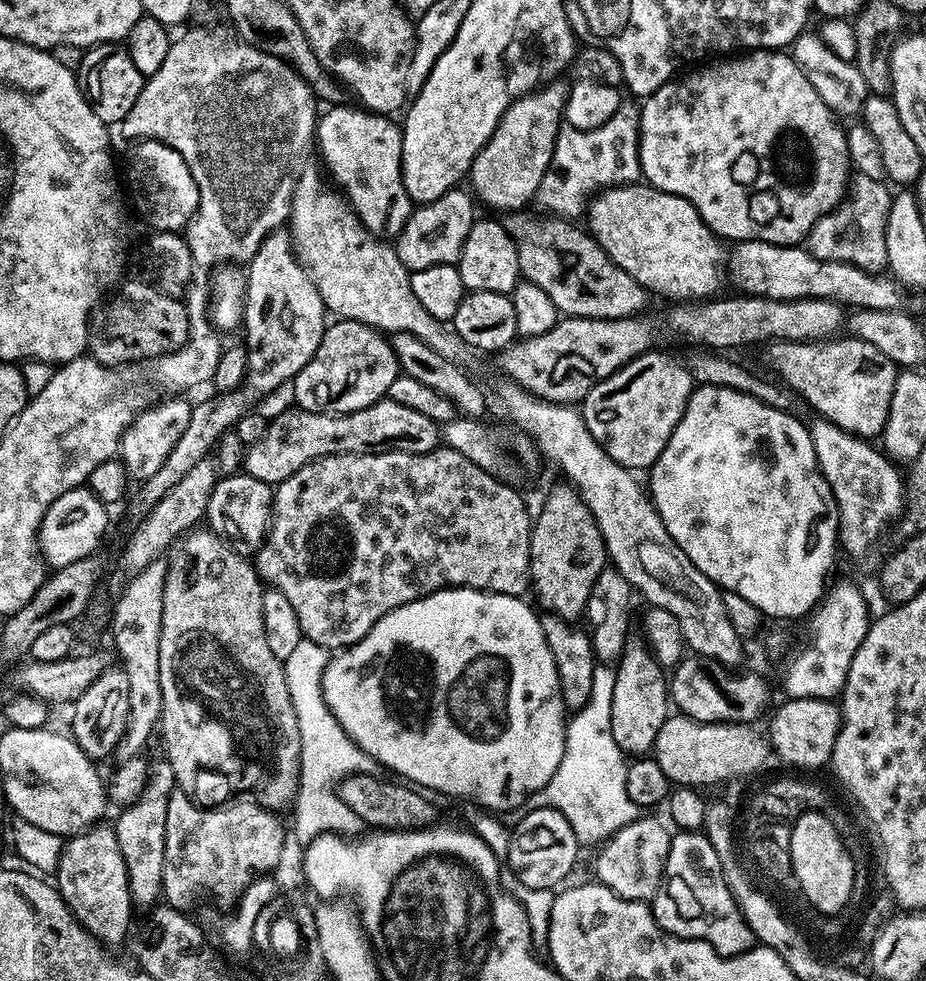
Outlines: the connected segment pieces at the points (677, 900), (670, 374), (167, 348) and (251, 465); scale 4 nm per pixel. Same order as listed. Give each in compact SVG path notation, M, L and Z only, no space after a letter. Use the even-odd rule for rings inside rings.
M677 831L670 842L670 854L666 858L662 882L658 886L656 897L650 902L650 907L658 926L670 935L706 942L720 956L741 956L753 947L754 937L736 900L732 897L731 890L724 881L717 849L703 831Z
M664 350L644 352L585 394L582 415L598 446L614 462L629 470L648 470L666 450L666 442L670 442L670 434L674 434L674 426L678 426L686 410L693 387L692 375L680 360L667 356Z
M123 281L111 293L112 298L94 308L88 317L87 351L99 364L115 367L138 362L176 351L187 342L189 315L185 303L142 282Z
M387 398L341 416L330 412L307 412L298 407L291 411L273 415L266 434L262 434L258 442L247 445L242 465L247 475L275 486L290 478L290 474L302 470L302 466L324 456L337 456L343 452L430 452L442 440L441 425L426 418L426 414L418 414L418 410L410 410L410 406Z

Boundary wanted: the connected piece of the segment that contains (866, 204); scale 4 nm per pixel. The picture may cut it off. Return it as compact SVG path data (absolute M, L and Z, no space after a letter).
M853 175L846 199L839 208L828 212L808 231L808 252L826 262L846 262L858 266L864 272L875 274L888 267L886 258L886 218L890 214L893 193L884 180Z

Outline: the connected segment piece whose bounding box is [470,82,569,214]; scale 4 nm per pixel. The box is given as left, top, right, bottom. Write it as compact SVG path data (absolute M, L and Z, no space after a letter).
M549 82L534 92L527 92L502 114L494 134L472 163L471 191L481 205L489 204L500 214L507 214L528 206L524 204L533 203L538 186L550 166L554 142L564 119L569 85L560 83L564 82Z

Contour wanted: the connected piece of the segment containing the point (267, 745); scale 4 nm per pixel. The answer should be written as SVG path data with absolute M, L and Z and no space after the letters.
M200 526L185 532L168 548L162 590L162 630L158 642L158 678L162 686L162 710L158 732L159 735L164 735L163 755L174 770L176 788L186 793L189 798L194 801L224 802L233 794L247 794L256 799L263 808L270 808L280 814L283 813L283 808L293 807L296 793L300 790L300 735L298 718L294 714L294 702L290 702L290 690L286 686L283 663L274 658L270 645L266 643L266 630L262 622L262 598L265 591L265 585L256 573L253 561L235 552L221 536L207 527Z

